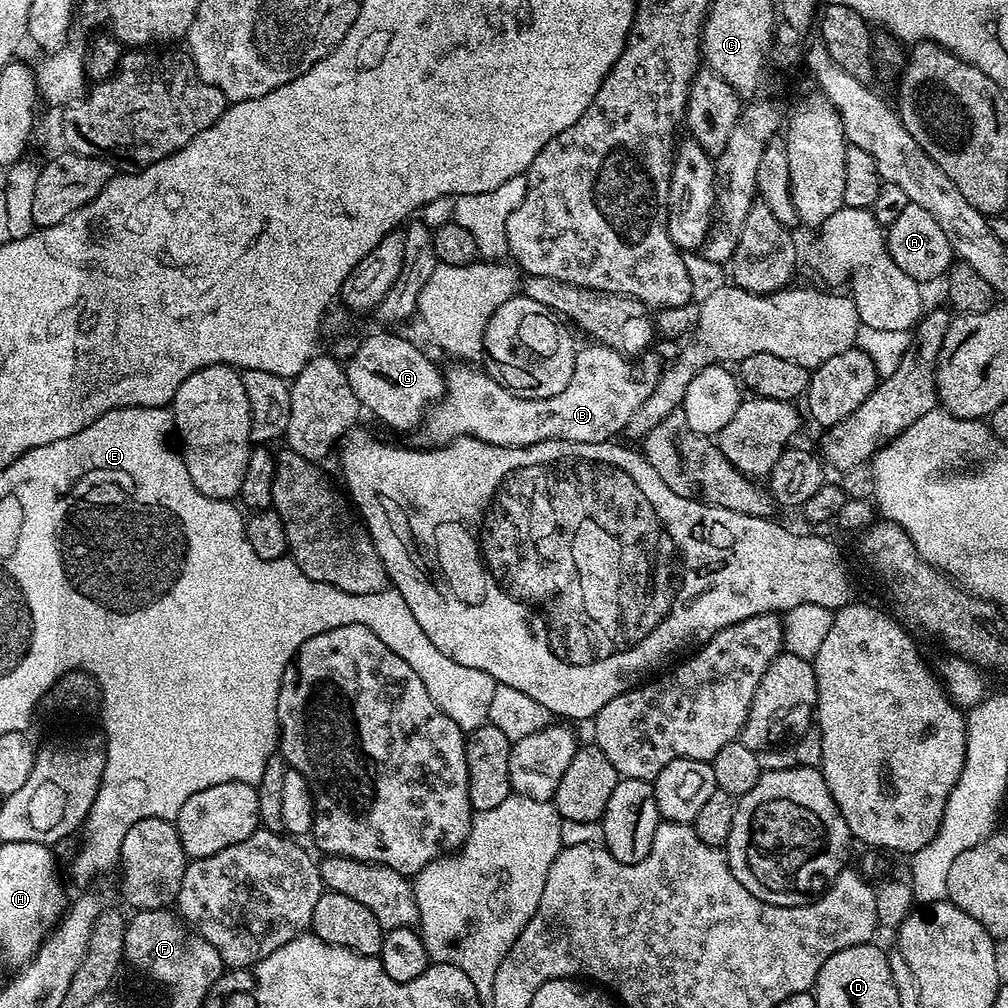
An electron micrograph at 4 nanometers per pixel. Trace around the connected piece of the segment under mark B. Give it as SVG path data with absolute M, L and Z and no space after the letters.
M592 342L589 348L581 347L576 353L574 374L570 374L570 382L562 394L554 394L554 398L522 398L513 394L509 388L489 376L483 367L473 366L468 362L452 362L444 372L444 395L424 413L423 421L415 429L415 443L421 448L441 448L463 436L478 438L482 442L490 442L503 448L525 448L547 440L565 440L566 442L582 442L583 444L606 444L619 437L625 425L646 402L650 391L649 385L643 384L632 373L629 357L615 352L604 344Z

